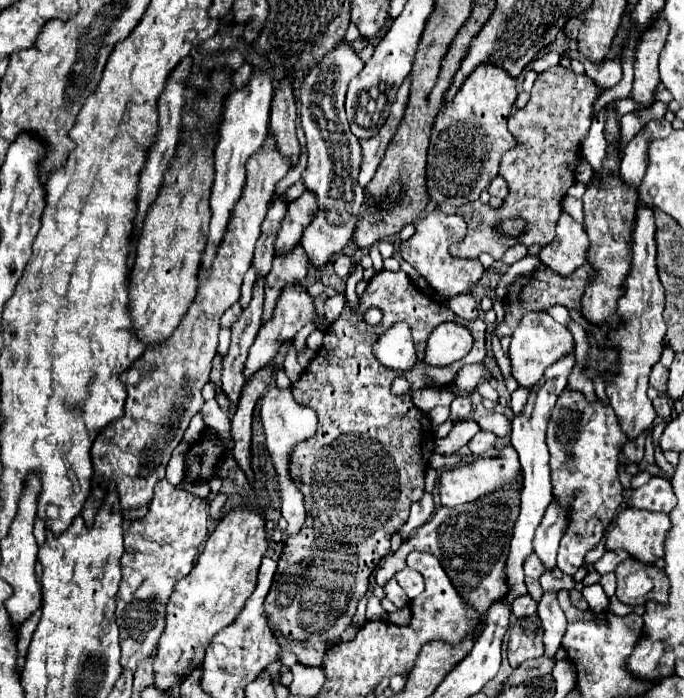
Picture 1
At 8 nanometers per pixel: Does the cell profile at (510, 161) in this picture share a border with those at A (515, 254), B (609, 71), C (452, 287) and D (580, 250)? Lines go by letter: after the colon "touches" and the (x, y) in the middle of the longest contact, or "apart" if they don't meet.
A: touches (511, 247)
B: touches (594, 80)
C: touches (461, 241)
D: touches (555, 230)

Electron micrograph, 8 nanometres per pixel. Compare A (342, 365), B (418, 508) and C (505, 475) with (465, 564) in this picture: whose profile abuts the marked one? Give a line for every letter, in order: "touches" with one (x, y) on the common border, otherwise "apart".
A: touches (384, 556)
B: touches (420, 526)
C: touches (473, 501)

